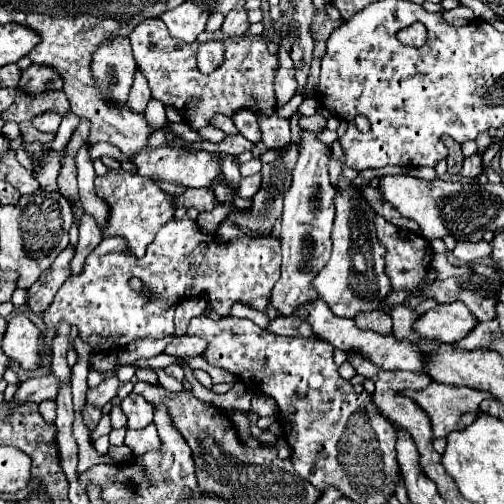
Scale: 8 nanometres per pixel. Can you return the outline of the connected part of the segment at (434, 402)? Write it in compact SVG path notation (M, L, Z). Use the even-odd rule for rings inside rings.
M431 382L423 390L405 390L403 394L407 398L411 398L415 404L419 404L425 410L425 414L429 416L431 426L433 426L433 438L445 438L449 432L469 426L473 422L473 418L477 418L479 402L485 400L485 398L489 398L481 390L459 388L459 386L445 386L445 384L439 384L439 382Z

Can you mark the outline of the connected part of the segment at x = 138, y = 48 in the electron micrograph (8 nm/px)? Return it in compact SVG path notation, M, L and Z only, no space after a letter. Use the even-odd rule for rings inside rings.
M149 18L131 32L131 46L135 62L149 82L151 96L165 106L177 108L193 130L207 126L217 112L231 116L241 108L255 110L255 106L261 110L275 110L273 74L277 68L277 56L269 54L263 36L229 38L217 30L213 34L203 32L193 44L185 44L177 38L171 38L161 18ZM211 38L225 44L225 60L211 74L203 74L197 68L195 54L199 44Z

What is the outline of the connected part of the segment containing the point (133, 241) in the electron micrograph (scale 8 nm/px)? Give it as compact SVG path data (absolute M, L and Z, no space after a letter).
M109 170L105 176L97 176L95 192L109 206L109 218L107 218L107 228L103 230L103 238L113 238L113 236L125 238L129 252L137 258L143 258L147 244L153 242L161 226L169 222L175 214L173 196L165 194L151 178L143 178L133 172Z

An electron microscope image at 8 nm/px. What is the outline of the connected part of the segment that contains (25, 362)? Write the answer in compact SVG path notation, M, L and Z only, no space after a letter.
M21 312L13 314L7 322L7 330L1 342L1 350L21 362L23 368L33 370L41 364L41 332L39 328Z

